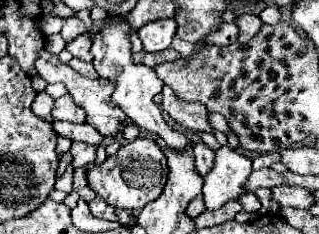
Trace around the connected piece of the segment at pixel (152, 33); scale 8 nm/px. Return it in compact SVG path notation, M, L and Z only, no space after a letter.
M164 18L164 20L154 20L154 22L144 24L138 30L138 36L140 36L146 52L162 52L162 50L170 48L174 32L176 32L174 18Z

